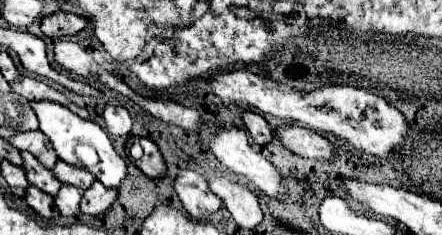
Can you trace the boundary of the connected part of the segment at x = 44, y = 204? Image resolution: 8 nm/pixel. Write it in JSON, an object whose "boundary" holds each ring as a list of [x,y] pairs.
{"boundary":[[[28,186],[26,202],[42,218],[56,218],[56,216],[60,216],[60,212],[56,212],[56,208],[54,208],[54,198],[50,194],[46,194],[46,192],[40,192],[36,186]]]}

